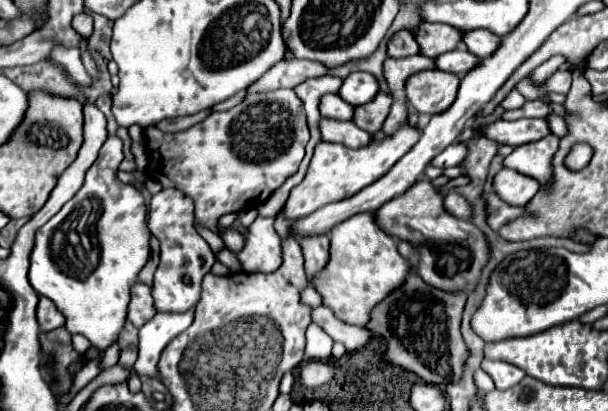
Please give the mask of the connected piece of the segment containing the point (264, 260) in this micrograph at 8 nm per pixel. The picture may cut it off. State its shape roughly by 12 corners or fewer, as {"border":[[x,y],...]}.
{"border":[[256,217],[242,251],[248,273],[272,273],[282,265],[274,219]]}

